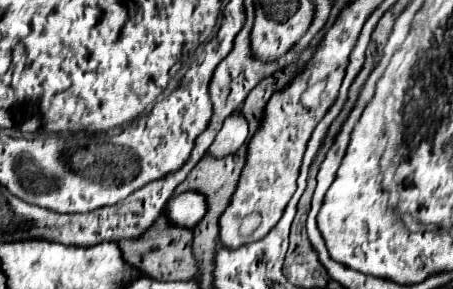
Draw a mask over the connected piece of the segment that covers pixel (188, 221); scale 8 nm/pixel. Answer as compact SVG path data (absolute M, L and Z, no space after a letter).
M185 192L171 198L165 206L165 214L169 224L181 228L193 228L207 210L207 202L197 192Z

